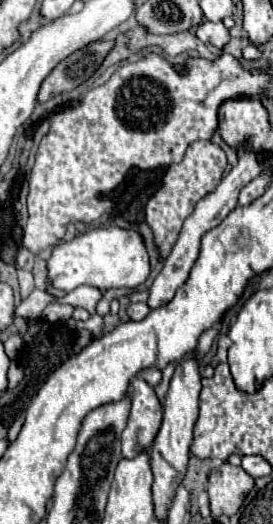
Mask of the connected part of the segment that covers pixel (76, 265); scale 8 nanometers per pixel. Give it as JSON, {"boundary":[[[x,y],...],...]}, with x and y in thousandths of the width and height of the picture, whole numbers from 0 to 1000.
{"boundary":[[[421,431],[333,437],[245,464],[209,468],[172,502],[172,532],[238,559],[297,544],[333,544],[370,555],[421,548],[509,548],[531,540],[546,521],[553,502],[524,448],[495,437]]]}

